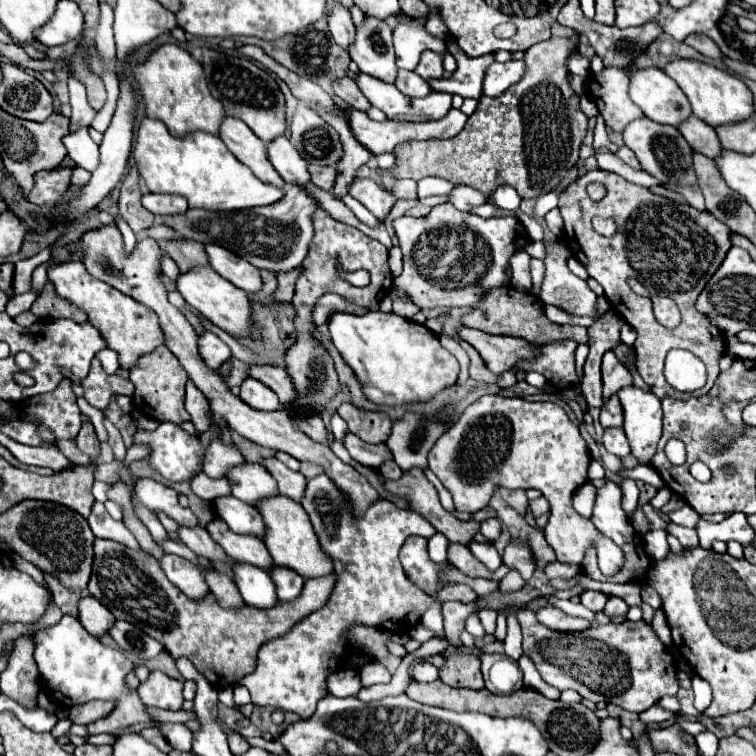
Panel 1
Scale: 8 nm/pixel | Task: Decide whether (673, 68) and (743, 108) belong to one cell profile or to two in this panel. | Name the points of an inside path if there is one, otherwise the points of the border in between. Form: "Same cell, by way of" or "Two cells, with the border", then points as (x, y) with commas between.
Same cell, by way of (701, 83), (723, 99)

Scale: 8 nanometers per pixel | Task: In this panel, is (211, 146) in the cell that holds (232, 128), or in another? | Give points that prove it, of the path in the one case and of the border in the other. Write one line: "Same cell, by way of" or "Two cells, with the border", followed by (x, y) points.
Two cells, with the border (219, 135), (225, 146), (233, 153), (233, 156), (239, 162), (248, 166), (261, 182), (283, 190)

